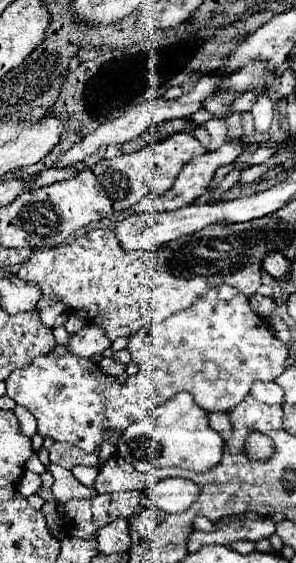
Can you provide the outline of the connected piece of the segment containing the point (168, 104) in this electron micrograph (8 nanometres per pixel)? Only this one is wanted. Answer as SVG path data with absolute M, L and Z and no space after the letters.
M210 73L210 75L202 75L196 89L178 97L178 99L172 99L172 101L166 101L166 99L158 99L158 101L144 101L142 105L136 105L132 107L126 115L122 115L120 119L114 119L114 121L108 121L108 123L102 123L98 129L94 129L90 135L86 135L82 141L78 141L74 147L70 147L66 153L62 153L56 163L54 163L54 169L66 169L66 167L72 167L74 163L80 163L84 161L86 157L90 157L92 153L96 153L100 147L108 147L112 143L126 143L138 135L142 135L150 125L154 123L164 123L164 121L170 121L170 119L178 119L178 117L186 117L190 113L196 113L200 109L200 103L208 97L208 95L214 95L216 89L218 89L218 83L220 83L220 75L218 73Z

